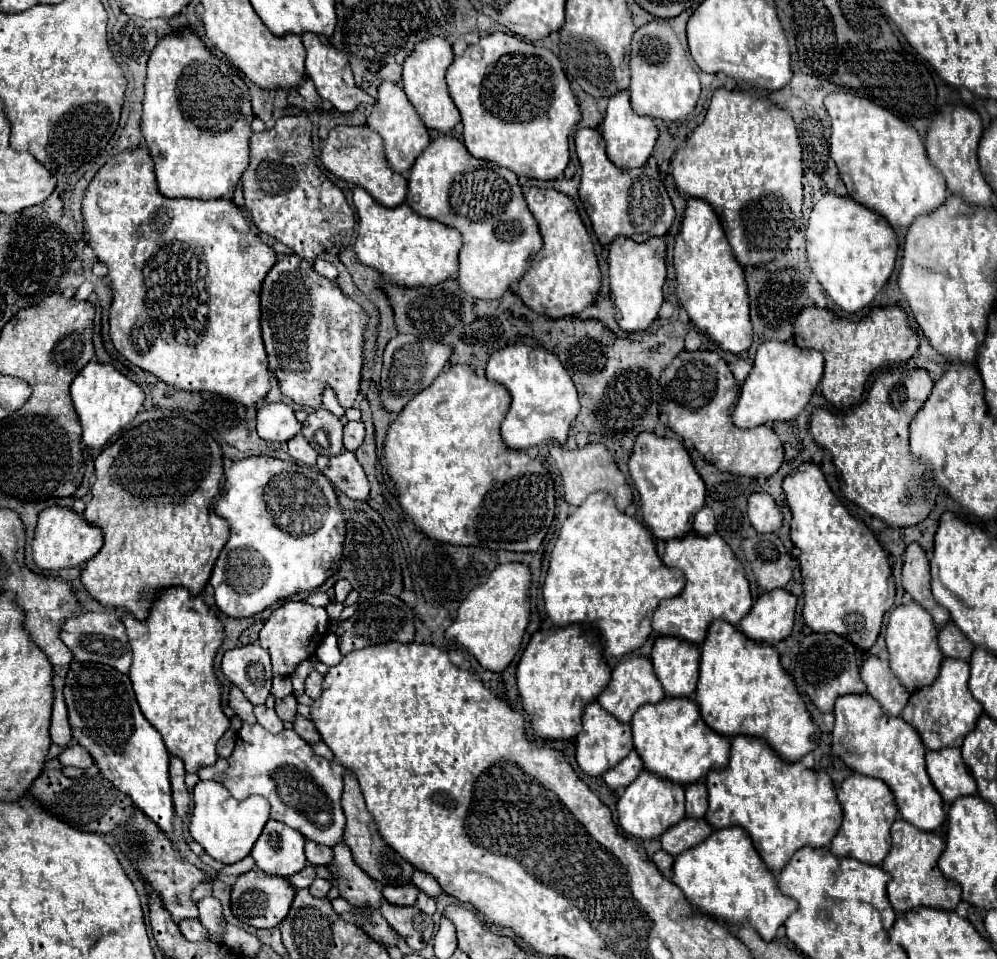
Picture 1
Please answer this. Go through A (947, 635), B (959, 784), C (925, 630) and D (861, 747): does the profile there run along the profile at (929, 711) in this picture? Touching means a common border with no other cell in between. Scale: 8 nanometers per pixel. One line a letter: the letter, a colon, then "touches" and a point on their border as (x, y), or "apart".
A: touches (957, 658)
B: touches (944, 747)
C: touches (933, 680)
D: touches (916, 730)

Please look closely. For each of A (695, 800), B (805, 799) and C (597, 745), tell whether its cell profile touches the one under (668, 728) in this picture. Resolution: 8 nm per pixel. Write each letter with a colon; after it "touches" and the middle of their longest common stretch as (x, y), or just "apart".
A: touches (694, 781)
B: touches (724, 765)
C: touches (632, 735)

